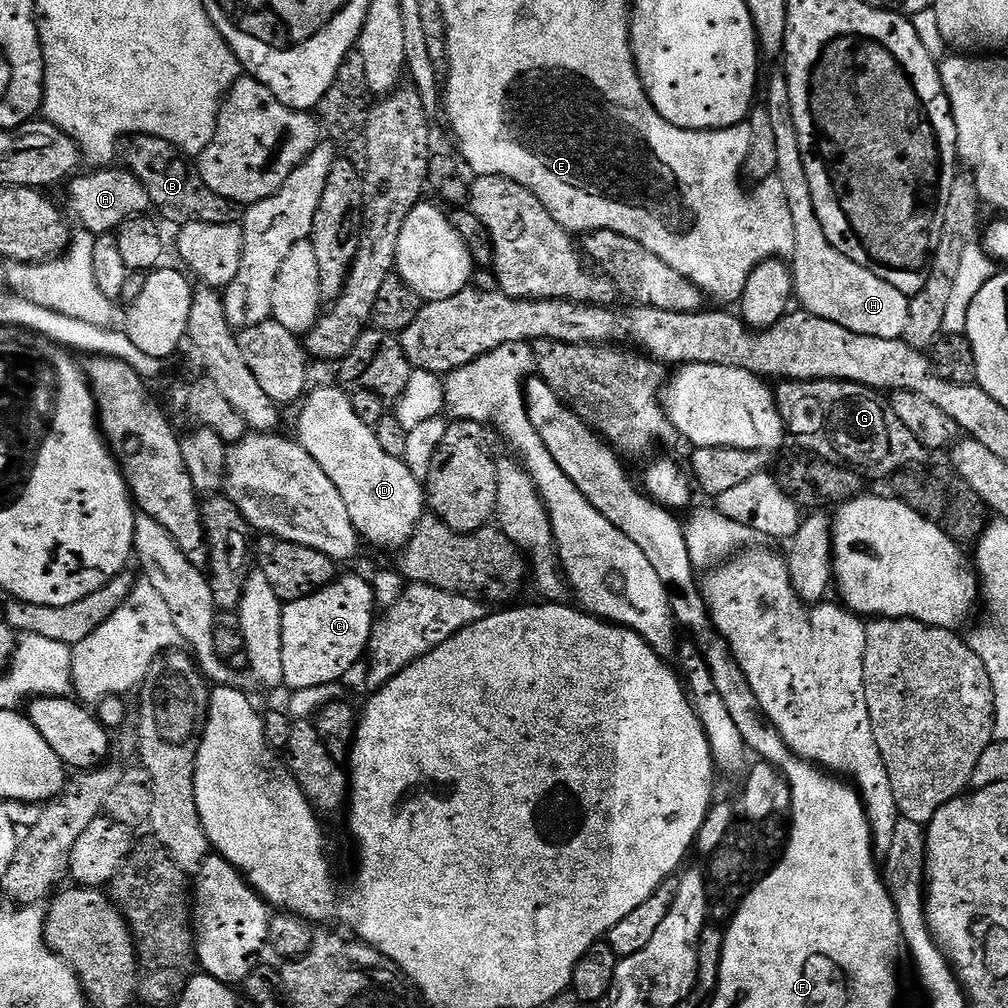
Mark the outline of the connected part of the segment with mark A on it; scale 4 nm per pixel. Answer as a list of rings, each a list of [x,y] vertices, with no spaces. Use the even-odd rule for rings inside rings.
[[[104,166],[99,170],[88,170],[83,174],[77,175],[71,181],[72,189],[68,192],[68,200],[72,203],[72,212],[76,215],[76,220],[80,223],[79,227],[85,232],[92,233],[93,236],[106,236],[115,233],[122,222],[126,222],[135,216],[143,216],[152,208],[150,196],[146,194],[146,188],[134,178],[134,174],[123,166]]]

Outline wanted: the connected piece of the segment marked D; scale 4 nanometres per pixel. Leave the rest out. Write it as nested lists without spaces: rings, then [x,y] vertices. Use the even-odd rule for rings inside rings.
[[[335,387],[316,388],[313,392],[311,389],[307,393],[300,412],[298,443],[326,470],[326,478],[338,486],[357,533],[376,548],[399,550],[426,514],[425,485],[403,460],[386,454],[378,446],[374,429],[354,414],[351,395],[343,387]]]

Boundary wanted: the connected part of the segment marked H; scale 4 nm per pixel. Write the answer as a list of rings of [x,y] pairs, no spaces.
[[[783,71],[776,73],[768,80],[768,93],[764,100],[770,122],[774,126],[774,146],[778,150],[778,166],[775,179],[782,182],[782,190],[786,190],[786,202],[790,206],[790,218],[794,218],[794,250],[790,257],[792,269],[792,287],[795,299],[800,300],[799,307],[818,318],[826,318],[826,322],[838,322],[838,326],[846,326],[846,330],[854,330],[854,334],[866,334],[874,338],[890,338],[899,340],[906,328],[909,297],[902,294],[890,282],[882,282],[878,274],[870,274],[866,266],[858,266],[858,262],[850,262],[846,254],[834,250],[826,238],[826,230],[822,230],[822,222],[818,222],[818,214],[814,214],[814,202],[810,182],[806,178],[806,166],[802,162],[802,150],[798,146],[798,130],[794,130],[794,114],[790,110],[790,90],[788,80]]]

